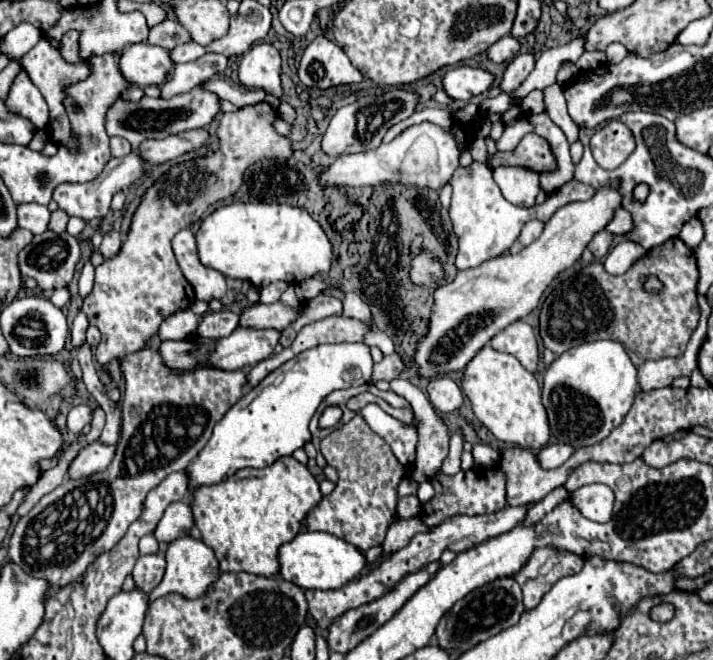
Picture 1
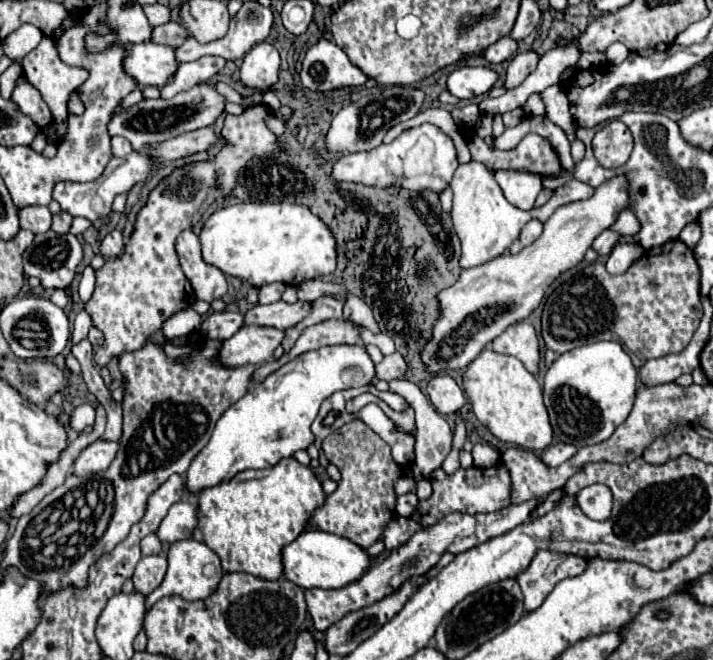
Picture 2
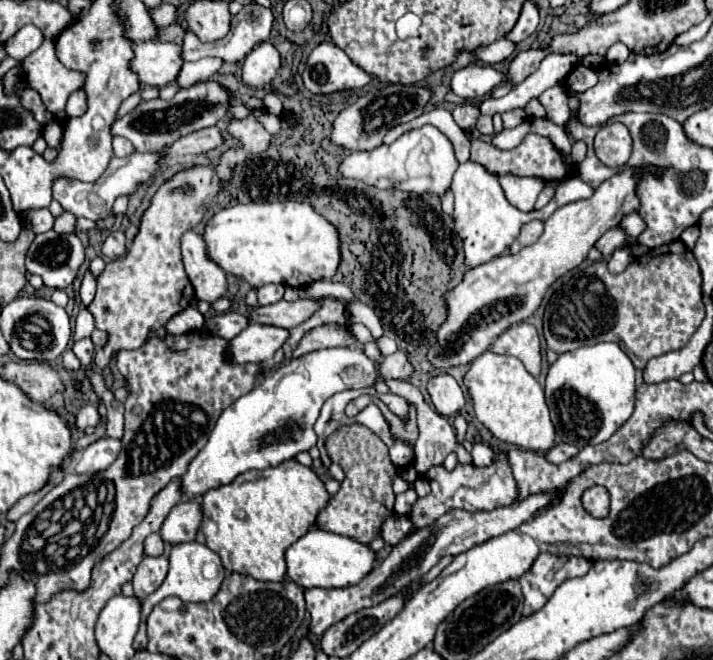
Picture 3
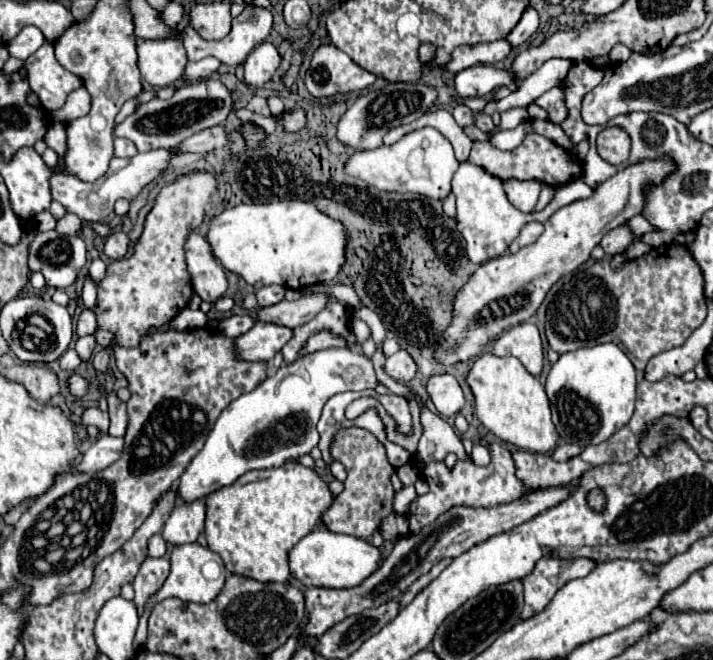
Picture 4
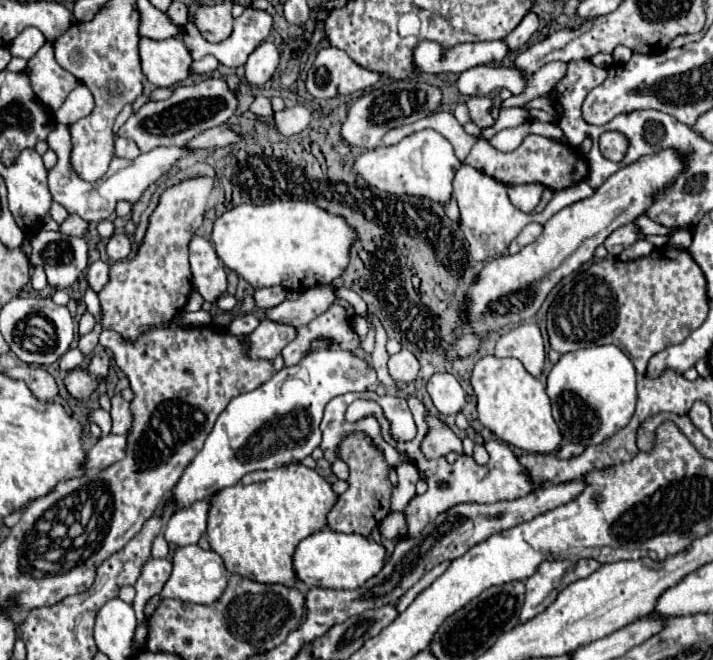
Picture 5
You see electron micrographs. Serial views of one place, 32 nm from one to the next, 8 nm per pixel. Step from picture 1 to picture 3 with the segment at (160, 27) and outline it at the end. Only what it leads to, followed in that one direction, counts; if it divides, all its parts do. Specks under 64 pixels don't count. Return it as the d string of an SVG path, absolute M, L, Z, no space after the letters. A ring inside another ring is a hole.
M168 24L168 26L162 26L160 32L156 34L156 40L160 42L174 42L174 44L182 44L182 38L184 38L184 28L180 24Z

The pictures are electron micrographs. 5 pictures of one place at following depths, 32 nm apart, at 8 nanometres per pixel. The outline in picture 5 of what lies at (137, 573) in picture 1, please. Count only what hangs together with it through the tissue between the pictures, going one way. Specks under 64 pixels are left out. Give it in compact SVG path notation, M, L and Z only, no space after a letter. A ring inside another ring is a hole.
M150 558L144 564L144 568L142 568L142 572L140 572L140 576L134 584L136 598L134 598L134 604L132 604L134 610L136 610L138 624L144 618L144 604L164 588L170 574L172 574L172 562L168 558L160 558L160 560Z

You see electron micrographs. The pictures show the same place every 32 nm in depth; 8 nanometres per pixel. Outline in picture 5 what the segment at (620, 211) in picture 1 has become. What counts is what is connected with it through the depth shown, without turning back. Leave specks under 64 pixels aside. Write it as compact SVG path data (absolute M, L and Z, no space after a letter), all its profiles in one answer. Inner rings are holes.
M642 214L642 216L638 216L636 220L634 220L634 226L636 226L636 230L638 230L638 234L642 236L648 236L648 234L668 234L670 230L668 228L664 228L664 226L660 226L660 224L656 224L656 222L652 222L646 214Z

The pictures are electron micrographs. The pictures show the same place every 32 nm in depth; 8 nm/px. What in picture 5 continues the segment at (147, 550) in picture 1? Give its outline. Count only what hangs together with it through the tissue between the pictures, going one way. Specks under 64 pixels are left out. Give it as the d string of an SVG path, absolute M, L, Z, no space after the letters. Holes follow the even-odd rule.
M158 534L152 540L152 558L166 558L166 554L168 554L168 542L164 540L162 534Z

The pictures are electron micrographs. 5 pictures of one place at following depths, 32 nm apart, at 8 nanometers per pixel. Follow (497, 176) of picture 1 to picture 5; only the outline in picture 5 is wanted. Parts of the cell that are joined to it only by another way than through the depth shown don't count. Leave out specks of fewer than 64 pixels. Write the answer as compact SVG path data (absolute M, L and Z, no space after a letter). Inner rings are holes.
M508 184L508 198L516 208L534 208L540 202L542 184Z

